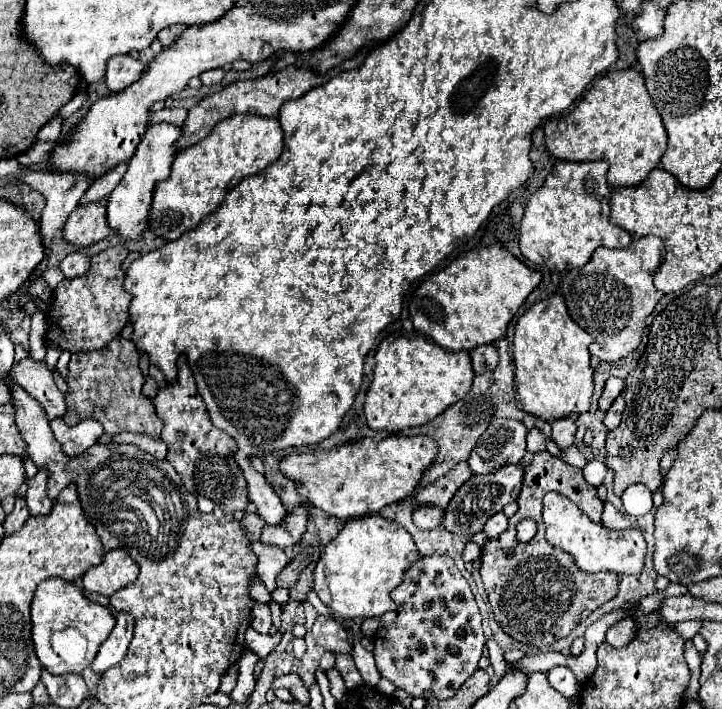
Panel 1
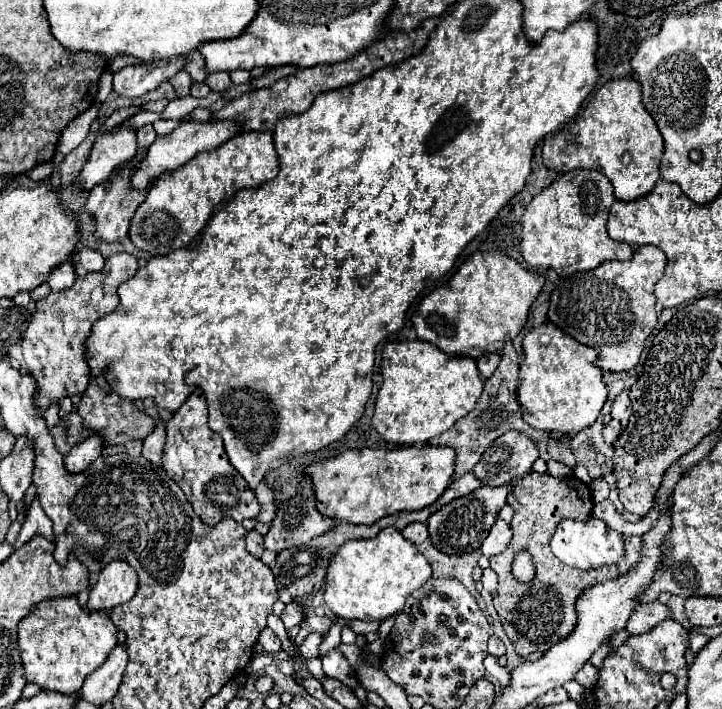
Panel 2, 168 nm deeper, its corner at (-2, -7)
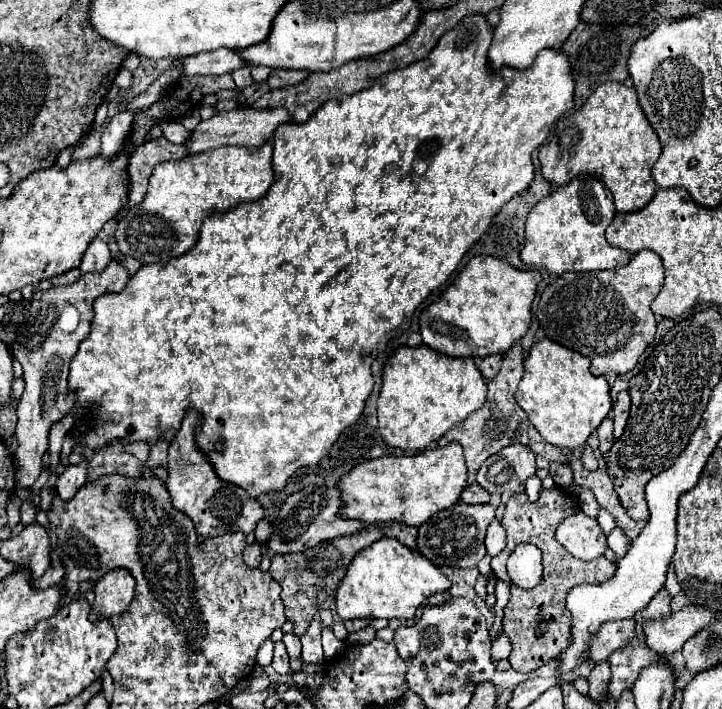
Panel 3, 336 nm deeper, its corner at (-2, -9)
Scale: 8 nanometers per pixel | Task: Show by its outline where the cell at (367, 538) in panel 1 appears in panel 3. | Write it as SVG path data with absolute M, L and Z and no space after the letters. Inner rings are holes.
M383 537L359 551L349 563L337 589L337 615L345 619L411 619L417 607L431 595L449 589L449 579L419 551L413 551L393 537Z

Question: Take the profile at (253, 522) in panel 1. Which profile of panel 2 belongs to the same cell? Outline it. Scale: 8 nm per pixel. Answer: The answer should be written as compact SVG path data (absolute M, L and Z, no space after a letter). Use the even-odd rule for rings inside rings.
M251 531L251 533L247 533L245 539L247 539L247 551L253 557L261 559L261 555L263 555L263 537L257 531Z

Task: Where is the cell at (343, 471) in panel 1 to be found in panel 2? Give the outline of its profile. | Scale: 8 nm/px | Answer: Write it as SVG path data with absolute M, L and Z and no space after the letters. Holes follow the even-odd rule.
M435 445L397 447L393 451L365 447L365 449L345 451L335 459L325 459L325 461L313 463L305 471L313 479L315 495L317 495L317 509L323 515L327 515L331 519L343 519L343 521L349 521L349 523L373 525L381 517L387 517L387 515L393 515L393 513L419 511L419 509L431 507L451 483L451 477L453 477L453 471L455 471L455 449L435 447Z

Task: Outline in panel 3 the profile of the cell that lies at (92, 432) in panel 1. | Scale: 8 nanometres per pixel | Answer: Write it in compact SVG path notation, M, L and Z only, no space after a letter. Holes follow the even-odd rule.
M87 459L81 461L79 465L69 465L63 475L59 475L57 481L57 493L61 499L71 499L75 491L87 483Z

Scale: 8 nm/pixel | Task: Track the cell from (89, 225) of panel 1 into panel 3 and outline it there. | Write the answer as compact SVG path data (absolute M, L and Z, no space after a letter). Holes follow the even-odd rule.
M165 137L159 139L147 139L141 143L131 155L129 155L129 165L127 165L127 205L113 217L115 221L123 219L127 215L131 205L137 205L143 201L147 193L147 183L153 173L153 169L163 163L163 161L175 161L183 159L187 155L187 149L183 145L173 145Z

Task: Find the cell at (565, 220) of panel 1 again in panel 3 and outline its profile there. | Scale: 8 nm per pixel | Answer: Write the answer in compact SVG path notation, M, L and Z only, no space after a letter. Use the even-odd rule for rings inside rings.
M579 175L567 185L557 187L543 197L527 215L525 241L521 259L531 267L543 267L551 275L567 271L601 271L615 269L629 263L631 253L613 247L605 239L605 229L615 217L611 191L591 175Z

